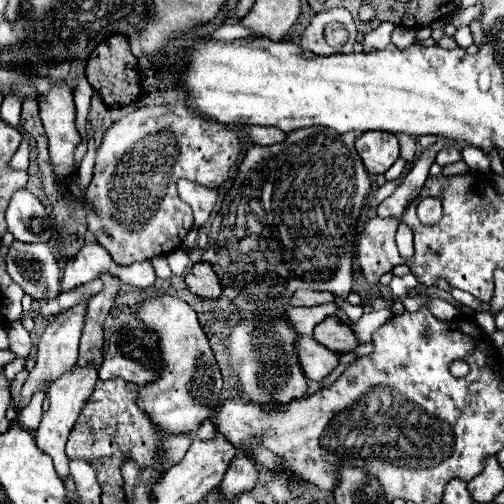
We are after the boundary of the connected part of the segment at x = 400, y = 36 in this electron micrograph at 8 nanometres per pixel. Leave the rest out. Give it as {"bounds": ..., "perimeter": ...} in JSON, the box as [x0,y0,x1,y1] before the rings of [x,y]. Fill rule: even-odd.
{"bounds":[393,28,415,50],"perimeter":[[[395,28],[393,30],[393,44],[401,50],[405,50],[407,46],[411,46],[415,42],[415,30],[411,28]]]}

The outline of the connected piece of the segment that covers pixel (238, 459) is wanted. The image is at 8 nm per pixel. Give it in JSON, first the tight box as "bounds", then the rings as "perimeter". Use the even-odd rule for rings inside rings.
{"bounds":[219,450,257,496],"perimeter":[[[237,450],[237,456],[233,458],[233,464],[229,466],[219,490],[225,496],[237,496],[243,490],[251,490],[255,482],[257,482],[257,470],[251,458],[245,452]]]}

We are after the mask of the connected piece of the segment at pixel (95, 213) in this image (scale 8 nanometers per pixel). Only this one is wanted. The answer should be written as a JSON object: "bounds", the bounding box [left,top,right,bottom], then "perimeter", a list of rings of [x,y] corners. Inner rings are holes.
{"bounds":[85,106,243,264],"perimeter":[[[143,106],[127,114],[119,122],[111,124],[105,132],[103,142],[97,150],[93,180],[85,190],[87,206],[87,228],[95,240],[113,256],[117,264],[133,264],[151,260],[153,256],[173,252],[179,248],[193,226],[191,206],[185,204],[177,194],[177,180],[187,178],[191,182],[209,182],[209,188],[219,188],[227,180],[233,162],[239,158],[243,136],[227,126],[213,120],[205,120],[201,114],[187,106],[169,110],[163,106]]]}

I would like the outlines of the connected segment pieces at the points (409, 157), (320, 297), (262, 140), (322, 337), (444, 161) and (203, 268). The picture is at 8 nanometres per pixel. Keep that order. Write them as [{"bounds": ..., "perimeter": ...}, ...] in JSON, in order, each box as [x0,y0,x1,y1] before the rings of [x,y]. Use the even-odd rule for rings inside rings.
[{"bounds":[399,134,417,162],"perimeter":[[[399,134],[399,144],[401,144],[401,158],[407,162],[413,162],[415,152],[417,152],[417,140],[407,134]]]},{"bounds":[291,290,335,306],"perimeter":[[[297,290],[291,298],[291,306],[319,306],[325,302],[333,302],[335,294],[331,292],[317,292],[317,290]]]},{"bounds":[241,126,285,144],"perimeter":[[[243,126],[241,132],[253,140],[255,144],[275,144],[285,140],[285,132],[279,128],[267,128],[267,126]]]},{"bounds":[313,316,359,354],"perimeter":[[[337,316],[325,318],[321,324],[315,326],[313,334],[323,346],[331,348],[333,352],[345,354],[345,352],[353,352],[355,348],[359,348],[359,340],[355,332],[351,330],[351,326],[343,324]]]},{"bounds":[435,146,461,166],"perimeter":[[[455,146],[443,148],[443,150],[437,152],[437,156],[435,156],[435,162],[437,162],[439,166],[449,166],[449,164],[459,162],[459,160],[461,160],[461,150],[455,148]]]},{"bounds":[185,262,223,298],"perimeter":[[[207,262],[193,264],[189,268],[189,272],[185,274],[185,284],[187,284],[189,292],[199,298],[219,298],[221,290],[223,290],[215,272],[211,270],[211,264],[207,264]]]}]

